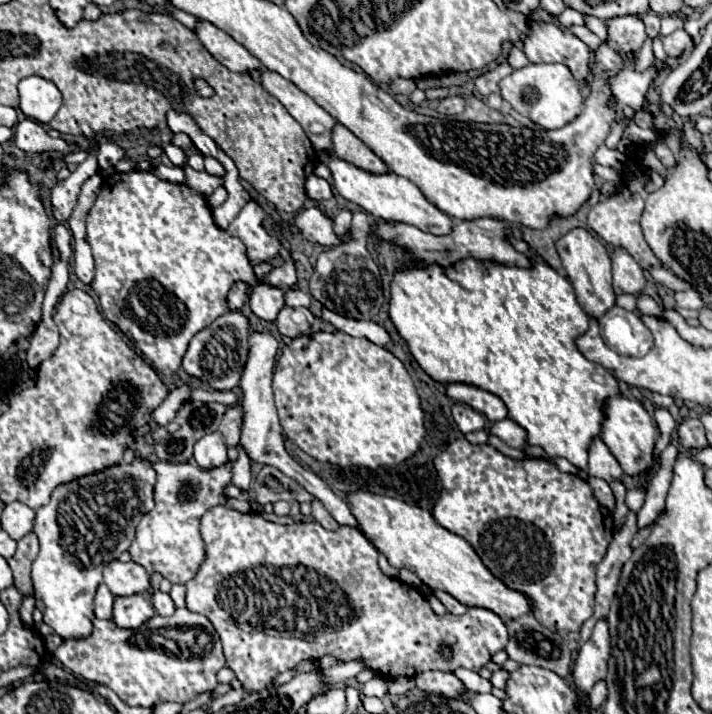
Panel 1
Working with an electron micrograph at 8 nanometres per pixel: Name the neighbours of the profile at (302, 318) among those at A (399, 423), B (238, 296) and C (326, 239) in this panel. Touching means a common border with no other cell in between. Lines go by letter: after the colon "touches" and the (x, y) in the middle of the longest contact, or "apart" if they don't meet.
A: touches (301, 335)
B: apart
C: apart

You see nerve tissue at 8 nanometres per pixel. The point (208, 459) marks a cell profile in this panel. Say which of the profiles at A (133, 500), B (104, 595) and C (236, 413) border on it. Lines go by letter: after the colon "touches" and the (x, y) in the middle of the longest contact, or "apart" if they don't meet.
A: apart
B: apart
C: touches (224, 437)

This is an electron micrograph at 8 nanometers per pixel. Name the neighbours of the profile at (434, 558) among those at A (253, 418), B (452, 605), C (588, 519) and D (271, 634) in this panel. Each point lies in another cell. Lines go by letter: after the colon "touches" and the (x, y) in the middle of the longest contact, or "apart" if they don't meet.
A: touches (354, 515)
B: touches (452, 596)
C: touches (482, 561)
D: touches (487, 609)

